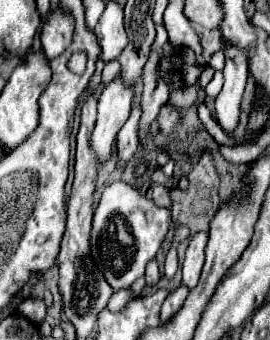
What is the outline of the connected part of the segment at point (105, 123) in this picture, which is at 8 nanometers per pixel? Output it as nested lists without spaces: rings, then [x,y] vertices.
[[[120,74],[108,86],[104,86],[98,98],[96,128],[92,132],[92,148],[98,154],[100,164],[108,160],[116,134],[130,116],[132,102],[134,102],[134,86],[124,84]]]

